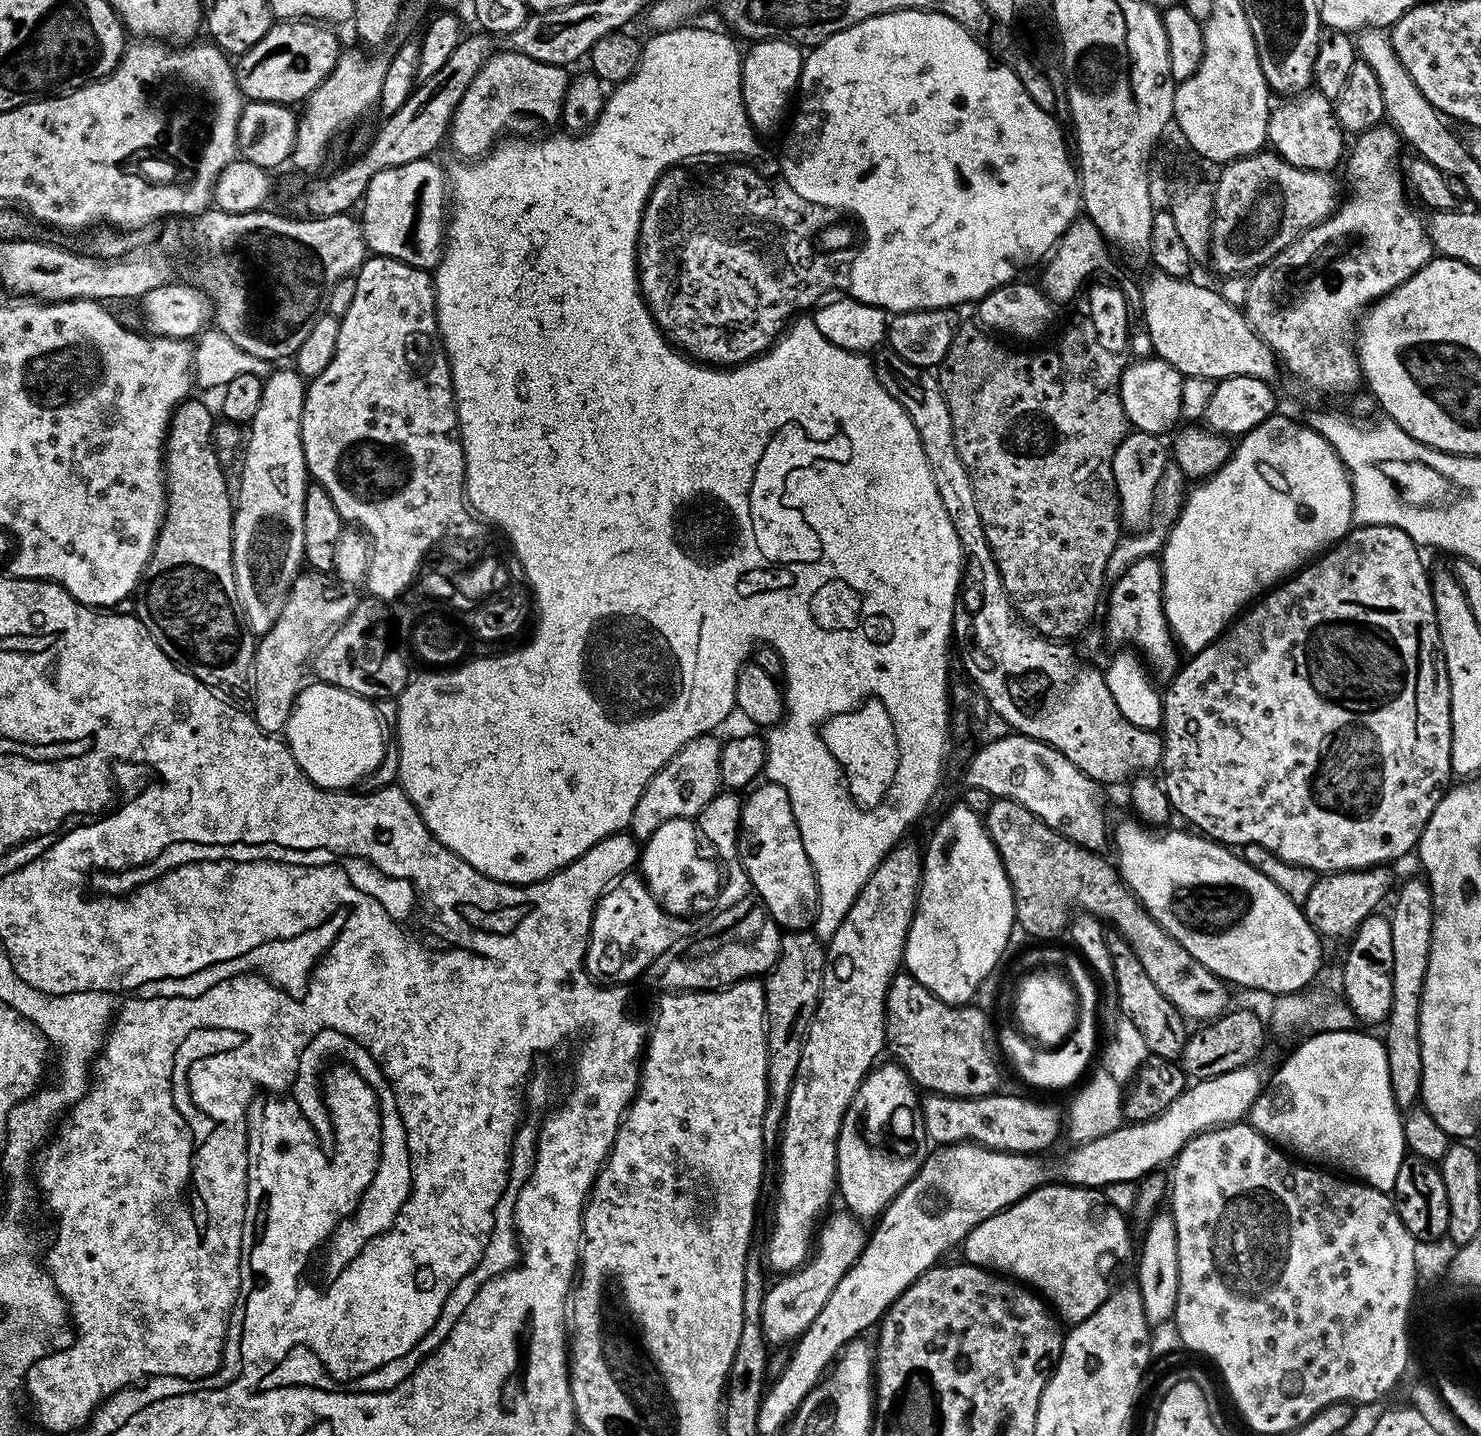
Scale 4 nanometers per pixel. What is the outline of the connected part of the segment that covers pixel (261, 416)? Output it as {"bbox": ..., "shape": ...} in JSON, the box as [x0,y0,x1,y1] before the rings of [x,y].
{"bbox":[232,367,310,634],"shape":[[[277,367],[264,381],[262,402],[258,406],[258,414],[254,414],[251,425],[247,429],[246,443],[242,449],[244,469],[240,472],[240,500],[238,496],[232,514],[232,565],[244,623],[254,634],[269,632],[274,622],[278,622],[282,614],[282,606],[286,606],[290,586],[300,575],[304,564],[302,516],[306,490],[310,483],[300,429],[305,391],[305,377],[301,376],[295,367]]]}

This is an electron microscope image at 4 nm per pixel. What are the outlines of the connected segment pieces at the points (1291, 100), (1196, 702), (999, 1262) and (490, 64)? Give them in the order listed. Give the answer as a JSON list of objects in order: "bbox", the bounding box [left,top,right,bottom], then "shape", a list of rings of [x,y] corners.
[{"bbox":[1267,90,1346,173],"shape":[[[1305,90],[1279,102],[1269,114],[1267,143],[1271,151],[1290,162],[1290,166],[1331,173],[1332,167],[1346,156],[1346,136],[1336,120],[1333,101],[1315,90]]]},{"bbox":[1162,524,1454,874],"shape":[[[1362,524],[1362,525],[1359,525],[1359,526],[1356,526],[1356,527],[1353,527],[1353,528],[1352,528],[1352,529],[1351,529],[1351,531],[1349,531],[1349,533],[1348,533],[1348,535],[1346,535],[1346,536],[1343,536],[1343,538],[1342,538],[1342,539],[1341,539],[1341,540],[1337,540],[1337,541],[1336,541],[1336,543],[1335,543],[1335,544],[1333,544],[1333,545],[1332,545],[1332,547],[1331,547],[1331,548],[1329,548],[1329,549],[1327,549],[1327,551],[1325,551],[1325,552],[1324,552],[1324,553],[1323,553],[1323,554],[1321,554],[1321,555],[1319,555],[1319,556],[1317,556],[1317,557],[1315,557],[1315,559],[1313,559],[1313,560],[1312,560],[1312,561],[1311,561],[1311,562],[1309,562],[1309,563],[1307,563],[1307,564],[1305,564],[1305,565],[1303,565],[1303,567],[1301,567],[1301,568],[1300,568],[1300,569],[1299,569],[1299,571],[1297,571],[1297,572],[1296,572],[1296,573],[1295,573],[1295,574],[1292,574],[1292,575],[1289,575],[1289,576],[1288,576],[1288,577],[1287,577],[1287,579],[1285,579],[1285,580],[1284,580],[1284,581],[1283,581],[1283,582],[1281,582],[1281,583],[1279,583],[1279,584],[1277,584],[1277,585],[1275,585],[1275,587],[1273,587],[1273,588],[1272,588],[1272,589],[1271,589],[1271,590],[1269,590],[1269,591],[1267,591],[1267,592],[1265,592],[1265,593],[1263,593],[1263,595],[1261,595],[1261,596],[1260,596],[1260,597],[1259,597],[1259,599],[1257,599],[1257,600],[1256,600],[1256,601],[1255,601],[1255,603],[1253,603],[1253,604],[1252,604],[1252,605],[1251,605],[1251,607],[1249,607],[1249,608],[1248,608],[1248,609],[1247,609],[1247,611],[1245,611],[1245,612],[1244,612],[1244,613],[1243,613],[1243,614],[1241,614],[1241,615],[1239,615],[1239,616],[1237,616],[1237,617],[1236,617],[1236,619],[1235,619],[1235,620],[1233,620],[1233,621],[1232,621],[1232,623],[1231,623],[1231,624],[1229,624],[1229,625],[1227,625],[1227,628],[1226,628],[1226,631],[1225,631],[1225,632],[1228,632],[1228,633],[1226,633],[1226,634],[1225,634],[1225,636],[1220,636],[1220,637],[1218,637],[1218,638],[1217,638],[1217,640],[1216,640],[1216,641],[1214,641],[1214,642],[1213,642],[1213,644],[1208,644],[1208,645],[1206,645],[1206,646],[1205,646],[1205,648],[1204,648],[1204,649],[1202,649],[1202,650],[1201,650],[1201,652],[1200,652],[1200,653],[1198,653],[1198,654],[1197,654],[1197,656],[1196,656],[1196,657],[1194,657],[1194,658],[1193,658],[1193,660],[1192,660],[1192,661],[1190,661],[1190,662],[1189,662],[1189,664],[1188,664],[1188,661],[1187,661],[1187,663],[1185,663],[1185,664],[1184,664],[1184,665],[1183,665],[1183,667],[1181,667],[1181,668],[1180,668],[1180,669],[1179,669],[1179,671],[1177,671],[1177,673],[1176,673],[1176,675],[1175,675],[1175,676],[1173,676],[1173,677],[1172,677],[1172,679],[1171,679],[1171,681],[1170,681],[1170,683],[1169,683],[1169,684],[1168,684],[1168,685],[1167,685],[1167,687],[1165,687],[1165,688],[1168,688],[1168,687],[1169,687],[1169,688],[1168,688],[1168,689],[1166,689],[1166,690],[1165,690],[1165,689],[1163,689],[1163,692],[1162,692],[1162,703],[1163,703],[1163,705],[1164,705],[1164,722],[1163,722],[1163,725],[1162,725],[1162,739],[1163,739],[1163,741],[1164,741],[1164,759],[1163,759],[1163,761],[1162,761],[1162,773],[1163,773],[1163,772],[1164,772],[1164,780],[1163,780],[1163,779],[1162,779],[1162,787],[1163,787],[1163,790],[1164,790],[1164,793],[1165,793],[1165,795],[1167,795],[1167,796],[1168,796],[1168,801],[1169,801],[1169,803],[1170,803],[1170,804],[1171,804],[1171,811],[1172,811],[1172,812],[1173,812],[1173,813],[1175,813],[1175,815],[1176,815],[1176,816],[1178,816],[1178,815],[1180,815],[1180,816],[1185,816],[1185,818],[1186,818],[1186,819],[1188,819],[1188,820],[1189,820],[1189,822],[1190,822],[1190,823],[1192,823],[1192,824],[1193,824],[1193,826],[1194,826],[1194,827],[1196,827],[1196,828],[1197,828],[1197,829],[1196,829],[1196,828],[1193,828],[1193,829],[1195,829],[1195,831],[1196,831],[1196,832],[1197,832],[1197,833],[1200,833],[1200,834],[1203,834],[1203,835],[1204,835],[1204,836],[1205,836],[1205,837],[1207,837],[1207,839],[1208,839],[1208,840],[1209,840],[1209,841],[1211,841],[1211,840],[1210,840],[1210,839],[1212,839],[1212,840],[1217,840],[1217,842],[1218,842],[1218,843],[1220,843],[1220,846],[1232,846],[1232,845],[1228,845],[1228,844],[1257,844],[1257,846],[1258,846],[1258,847],[1260,847],[1260,848],[1265,848],[1265,850],[1266,850],[1266,851],[1268,851],[1268,852],[1273,852],[1273,854],[1274,854],[1274,855],[1276,855],[1276,856],[1281,856],[1281,858],[1282,858],[1282,859],[1284,859],[1284,860],[1285,860],[1285,862],[1286,862],[1286,863],[1288,863],[1288,864],[1297,864],[1297,866],[1298,866],[1298,867],[1300,867],[1300,868],[1313,868],[1313,870],[1314,870],[1314,871],[1316,871],[1316,872],[1314,872],[1314,873],[1316,873],[1316,874],[1325,874],[1325,873],[1333,873],[1333,872],[1344,872],[1344,871],[1350,871],[1350,870],[1352,870],[1352,869],[1363,869],[1363,868],[1373,868],[1373,867],[1375,867],[1375,866],[1376,866],[1376,865],[1387,865],[1387,864],[1388,864],[1388,863],[1389,863],[1389,862],[1393,862],[1393,861],[1392,861],[1392,860],[1400,860],[1400,859],[1402,859],[1402,858],[1403,858],[1403,856],[1404,856],[1404,855],[1406,855],[1406,854],[1407,854],[1407,852],[1408,852],[1408,851],[1410,851],[1410,850],[1411,850],[1411,848],[1412,848],[1412,851],[1413,851],[1413,849],[1415,849],[1415,848],[1416,848],[1416,847],[1417,847],[1417,845],[1419,845],[1419,842],[1420,842],[1420,835],[1421,835],[1421,834],[1422,834],[1422,830],[1423,830],[1423,829],[1424,829],[1424,827],[1425,827],[1425,826],[1426,826],[1426,822],[1427,822],[1427,821],[1428,821],[1428,819],[1429,819],[1429,818],[1430,818],[1430,814],[1434,814],[1434,806],[1438,806],[1438,802],[1439,802],[1439,801],[1440,801],[1440,799],[1441,799],[1441,798],[1443,798],[1443,796],[1444,796],[1444,794],[1445,794],[1445,792],[1447,792],[1447,791],[1448,791],[1448,789],[1449,789],[1449,787],[1450,787],[1450,781],[1451,781],[1451,780],[1452,780],[1452,779],[1453,779],[1453,776],[1454,776],[1454,773],[1453,773],[1453,770],[1452,770],[1452,759],[1451,759],[1451,758],[1450,758],[1450,742],[1451,742],[1451,741],[1452,741],[1452,723],[1451,723],[1451,722],[1450,722],[1450,682],[1449,682],[1449,681],[1448,681],[1448,675],[1447,675],[1447,674],[1446,674],[1446,666],[1445,666],[1445,665],[1444,665],[1444,655],[1443,655],[1443,654],[1441,654],[1441,653],[1440,653],[1440,639],[1439,639],[1439,638],[1438,638],[1438,622],[1437,622],[1437,621],[1436,621],[1436,615],[1435,615],[1435,614],[1434,614],[1434,598],[1433,598],[1433,597],[1432,597],[1432,582],[1431,582],[1431,579],[1430,579],[1430,572],[1429,572],[1429,569],[1427,569],[1427,570],[1426,570],[1426,569],[1424,569],[1424,560],[1423,560],[1423,558],[1422,558],[1422,557],[1420,557],[1420,552],[1421,552],[1421,549],[1420,549],[1420,548],[1419,548],[1419,547],[1418,547],[1418,546],[1417,546],[1417,544],[1415,544],[1415,542],[1413,542],[1413,541],[1412,541],[1412,540],[1411,540],[1411,539],[1410,539],[1410,537],[1408,537],[1408,536],[1407,536],[1407,534],[1405,534],[1405,533],[1404,533],[1404,531],[1403,531],[1403,530],[1401,530],[1401,528],[1395,528],[1395,527],[1394,527],[1394,526],[1390,526],[1390,525],[1389,525],[1389,524]]]},{"bbox":[963,1182,1134,1326],"shape":[[[1059,1182],[1043,1184],[1010,1207],[986,1218],[986,1222],[978,1222],[978,1226],[974,1226],[974,1230],[970,1230],[964,1239],[963,1259],[1035,1290],[1051,1305],[1061,1321],[1069,1320],[1069,1325],[1075,1326],[1090,1318],[1090,1314],[1094,1314],[1102,1302],[1106,1302],[1114,1290],[1112,1275],[1116,1268],[1133,1259],[1134,1236],[1132,1240],[1124,1220],[1127,1220],[1125,1213],[1119,1212],[1099,1188],[1077,1188],[1074,1184]]]},{"bbox":[447,50,570,162],"shape":[[[497,50],[478,70],[474,82],[462,94],[462,102],[452,115],[447,139],[457,157],[471,162],[492,151],[498,138],[511,134],[516,138],[536,138],[561,123],[563,98],[570,72],[558,64],[543,64],[526,54]]]}]

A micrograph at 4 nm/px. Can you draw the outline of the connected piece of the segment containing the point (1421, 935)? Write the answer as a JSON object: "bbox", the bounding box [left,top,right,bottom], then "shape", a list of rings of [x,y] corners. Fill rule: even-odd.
{"bbox":[1382,879,1432,1110],"shape":[[[1419,879],[1408,880],[1401,886],[1396,905],[1390,911],[1390,939],[1394,945],[1394,998],[1390,1002],[1390,1014],[1382,1039],[1388,1055],[1394,1102],[1401,1110],[1417,1107],[1422,1086],[1420,1007],[1432,945],[1432,890],[1428,887],[1427,879]]]}

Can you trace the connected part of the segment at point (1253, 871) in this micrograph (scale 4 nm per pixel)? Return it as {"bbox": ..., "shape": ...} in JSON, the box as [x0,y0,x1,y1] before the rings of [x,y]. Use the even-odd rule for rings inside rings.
{"bbox":[1114,818,1326,998],"shape":[[[1136,818],[1124,820],[1117,828],[1116,825],[1114,828],[1114,844],[1116,840],[1116,848],[1120,851],[1119,873],[1133,895],[1144,904],[1145,910],[1152,915],[1154,922],[1164,932],[1168,932],[1171,939],[1177,940],[1189,952],[1193,960],[1202,962],[1202,966],[1206,966],[1206,970],[1210,970],[1215,976],[1219,976],[1221,980],[1229,985],[1237,984],[1240,988],[1257,988],[1260,992],[1269,992],[1272,998],[1305,991],[1312,984],[1310,983],[1311,980],[1320,972],[1320,963],[1324,960],[1324,945],[1326,944],[1320,933],[1316,931],[1315,926],[1311,925],[1304,916],[1303,907],[1297,902],[1295,904],[1266,873],[1259,872],[1254,865],[1247,864],[1240,856],[1231,856],[1228,853],[1231,851],[1220,850],[1216,857],[1204,856],[1205,841],[1199,835],[1183,836],[1180,832],[1168,832],[1164,837],[1160,837],[1156,832],[1159,831],[1145,826]]]}

